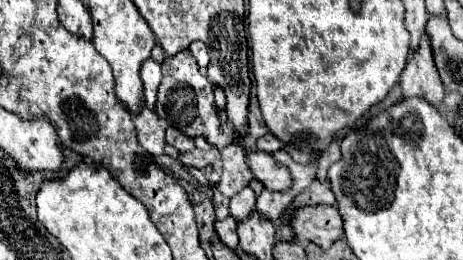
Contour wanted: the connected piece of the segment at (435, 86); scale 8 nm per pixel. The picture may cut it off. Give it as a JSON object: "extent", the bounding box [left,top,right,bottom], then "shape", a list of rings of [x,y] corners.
{"extent":[400,35,446,109],"shape":[[[426,35],[420,41],[418,53],[408,61],[400,79],[400,87],[402,87],[402,99],[420,97],[436,109],[444,103],[446,91],[436,73],[436,65],[432,61],[432,51]]]}

